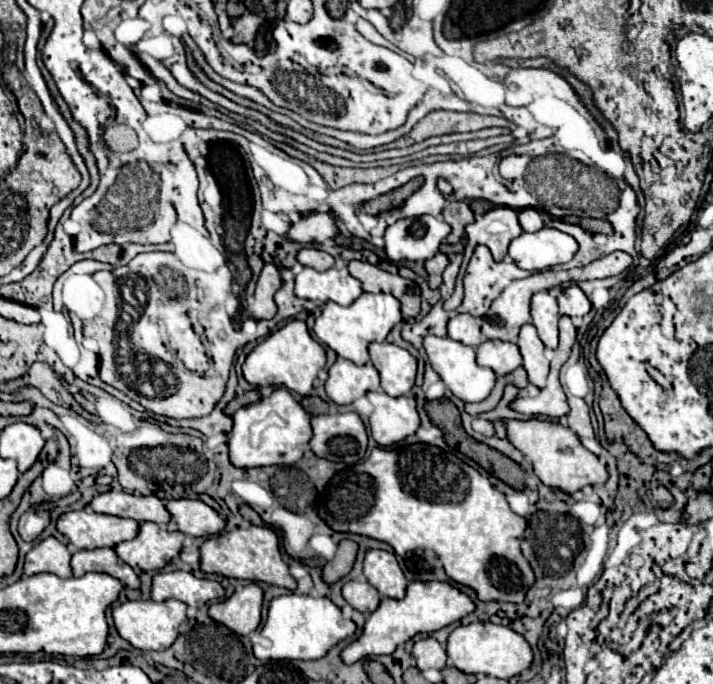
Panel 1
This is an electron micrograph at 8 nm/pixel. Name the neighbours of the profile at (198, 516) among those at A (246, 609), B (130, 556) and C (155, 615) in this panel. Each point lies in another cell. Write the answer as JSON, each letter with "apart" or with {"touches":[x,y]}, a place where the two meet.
{"A":"apart","B":{"touches":[175,530]},"C":"apart"}

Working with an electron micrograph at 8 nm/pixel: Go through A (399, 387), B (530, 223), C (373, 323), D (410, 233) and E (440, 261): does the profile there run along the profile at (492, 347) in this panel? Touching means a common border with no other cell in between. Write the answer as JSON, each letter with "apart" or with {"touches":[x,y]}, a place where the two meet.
{"A":"apart","B":"apart","C":"apart","D":"apart","E":"apart"}

